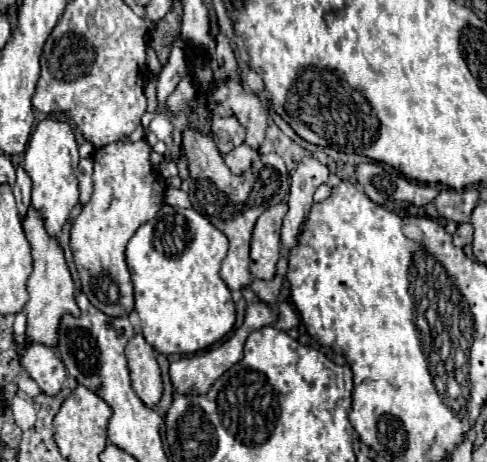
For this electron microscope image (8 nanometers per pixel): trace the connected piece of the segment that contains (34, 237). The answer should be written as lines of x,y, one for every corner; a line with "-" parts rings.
30,206
26,216
22,218
22,228
24,234
32,246
32,256
34,256
34,272
28,278
28,302
24,306
28,314
28,324
26,324
26,338
30,342
42,342
46,346
56,346
56,328
60,324
60,316
64,312
70,312
74,316
80,314
76,300
74,300
74,282
68,270
68,264
64,260
62,246
58,238
50,236
44,228
44,218

